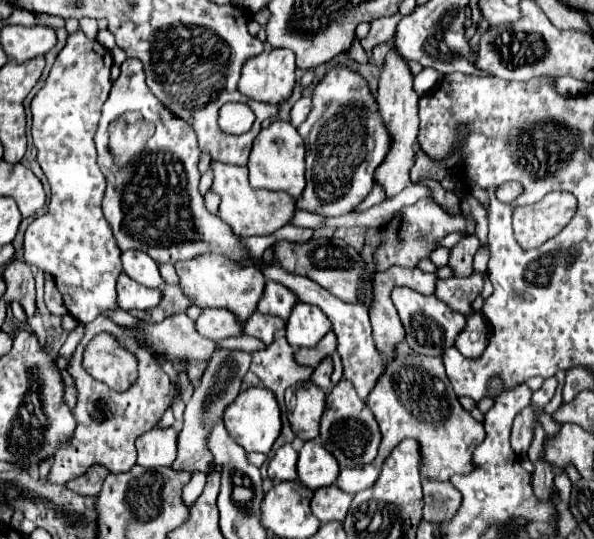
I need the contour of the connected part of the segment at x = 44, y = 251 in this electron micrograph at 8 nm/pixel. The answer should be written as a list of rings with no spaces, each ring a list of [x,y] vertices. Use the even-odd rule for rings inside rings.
[[[77,29],[67,37],[67,45],[57,55],[45,85],[31,101],[31,135],[39,165],[51,185],[51,203],[47,215],[37,217],[25,231],[25,263],[53,275],[67,311],[79,323],[119,309],[115,283],[121,275],[121,249],[101,209],[105,175],[97,165],[93,141],[101,105],[113,85],[111,65],[109,49]]]

